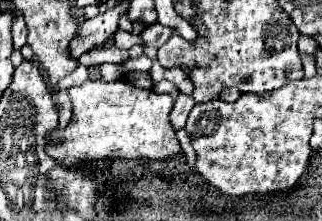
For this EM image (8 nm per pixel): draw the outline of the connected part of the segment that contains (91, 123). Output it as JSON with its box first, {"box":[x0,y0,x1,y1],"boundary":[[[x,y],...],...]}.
{"box":[45,81,183,167],"boundary":[[[87,81],[69,89],[73,119],[65,129],[55,129],[47,137],[45,151],[59,163],[73,167],[77,161],[97,161],[109,157],[123,159],[171,159],[183,149],[169,121],[173,97],[139,89],[127,81]]]}

